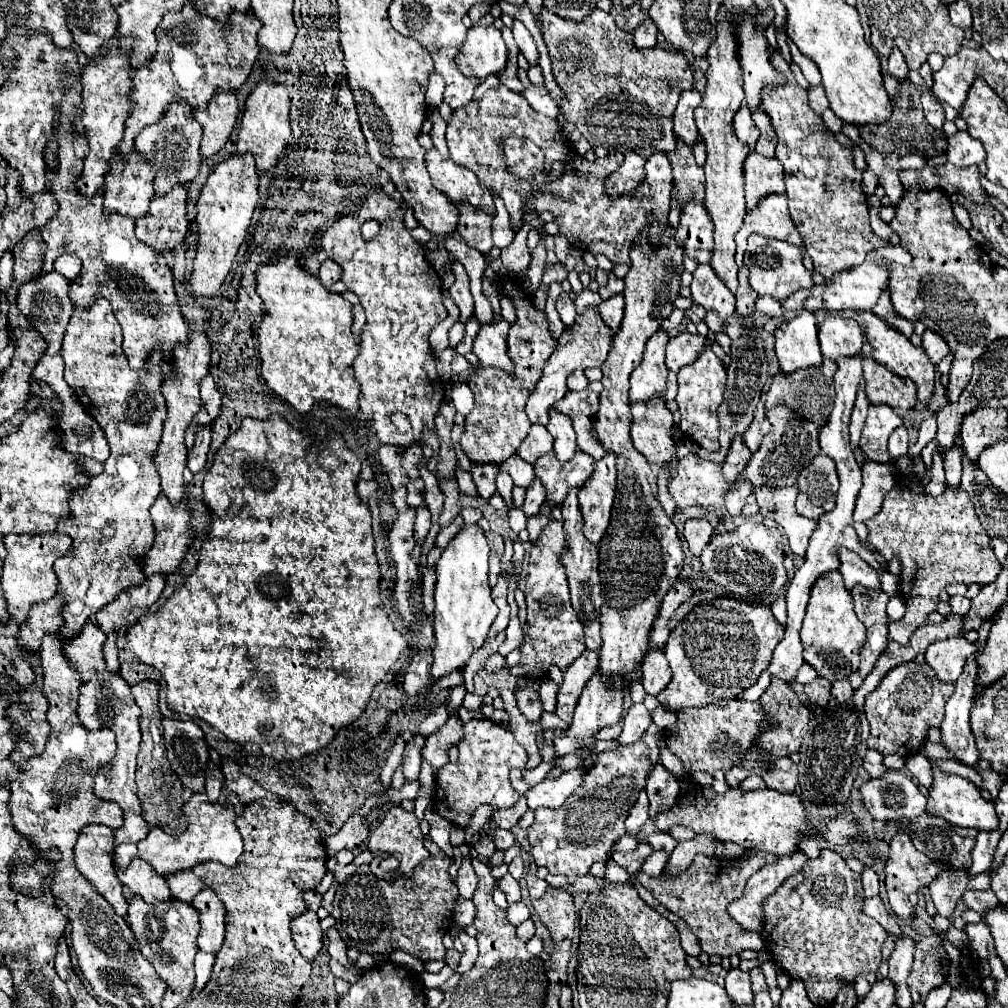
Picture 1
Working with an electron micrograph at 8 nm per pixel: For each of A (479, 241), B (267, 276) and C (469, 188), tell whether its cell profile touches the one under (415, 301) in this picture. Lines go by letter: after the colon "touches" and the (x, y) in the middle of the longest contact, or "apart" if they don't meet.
A: apart
B: touches (353, 363)
C: apart

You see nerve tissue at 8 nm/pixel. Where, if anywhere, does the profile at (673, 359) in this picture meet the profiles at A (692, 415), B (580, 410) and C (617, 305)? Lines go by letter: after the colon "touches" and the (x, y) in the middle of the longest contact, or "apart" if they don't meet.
A: touches (694, 360)
B: apart
C: apart

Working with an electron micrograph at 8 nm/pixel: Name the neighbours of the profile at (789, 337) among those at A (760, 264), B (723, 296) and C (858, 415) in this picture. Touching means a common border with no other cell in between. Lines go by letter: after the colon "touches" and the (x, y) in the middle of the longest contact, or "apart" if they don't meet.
A: apart
B: apart
C: apart

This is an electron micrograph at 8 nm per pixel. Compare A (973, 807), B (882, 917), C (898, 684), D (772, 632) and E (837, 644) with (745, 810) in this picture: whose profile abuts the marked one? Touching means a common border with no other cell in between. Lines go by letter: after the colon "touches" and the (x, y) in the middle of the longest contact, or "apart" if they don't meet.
A: apart
B: apart
C: apart
D: apart
E: apart

